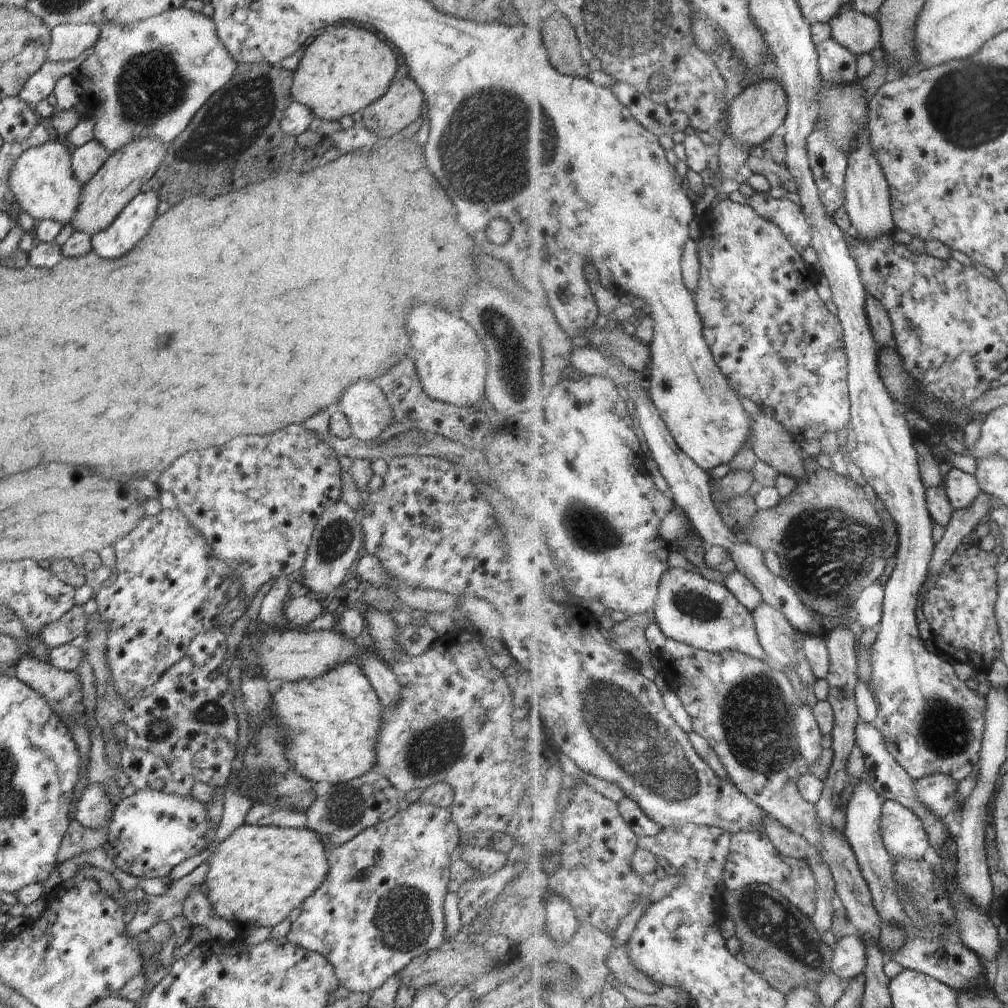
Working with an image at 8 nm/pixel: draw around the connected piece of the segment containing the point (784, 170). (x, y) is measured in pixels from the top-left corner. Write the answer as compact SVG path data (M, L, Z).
M752 153L747 164L754 173L762 174L769 180L772 186L769 192L770 197L786 199L786 194L788 194L788 188L785 185L786 180L793 180L788 165L781 165L772 157L759 158L756 153Z

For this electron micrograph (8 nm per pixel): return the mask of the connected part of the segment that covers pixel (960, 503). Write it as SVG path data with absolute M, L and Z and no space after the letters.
M956 467L947 468L946 486L956 510L970 508L983 493L977 476Z

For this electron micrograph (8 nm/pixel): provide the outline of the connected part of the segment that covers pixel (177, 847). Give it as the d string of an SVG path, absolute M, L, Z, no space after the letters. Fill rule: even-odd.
M136 789L136 792L129 796L120 798L118 806L114 808L111 816L109 838L107 849L118 849L120 852L128 852L128 874L140 878L154 878L168 876L170 870L180 864L182 860L200 854L204 848L211 847L215 838L215 830L211 827L206 806L194 797L185 797L154 789Z

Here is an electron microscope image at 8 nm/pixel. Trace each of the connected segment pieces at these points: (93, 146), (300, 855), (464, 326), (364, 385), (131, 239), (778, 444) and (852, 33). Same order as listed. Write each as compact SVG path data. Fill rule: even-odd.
M96 139L88 141L72 152L71 167L73 175L85 185L110 155L111 152Z
M240 825L228 838L220 841L215 847L212 847L212 854L209 856L209 871L207 872L205 882L210 890L208 894L208 900L211 908L214 908L218 917L226 919L231 925L234 926L246 926L248 928L258 928L264 926L264 928L272 928L277 924L280 924L284 919L288 917L288 914L298 908L304 900L324 882L325 876L328 874L329 864L326 855L324 855L324 845L318 834L313 830L297 829L292 827L279 827L279 826L258 826L258 825Z
M426 304L410 312L406 328L410 332L411 358L418 378L432 400L459 407L475 407L485 400L488 355L478 333L465 320Z
M374 381L349 384L336 406L348 418L353 435L363 441L374 441L393 421L392 405Z
M155 192L137 194L108 228L91 236L92 250L108 260L130 252L150 230L159 202Z
M764 410L760 411L759 415L753 416L754 431L751 432L752 447L760 459L775 466L781 474L788 473L802 482L807 475L807 460L809 457L805 453L804 448L800 446L799 438L794 436L774 414L770 414Z
M852 8L832 22L833 38L858 56L874 52L883 42L883 26L876 17Z

